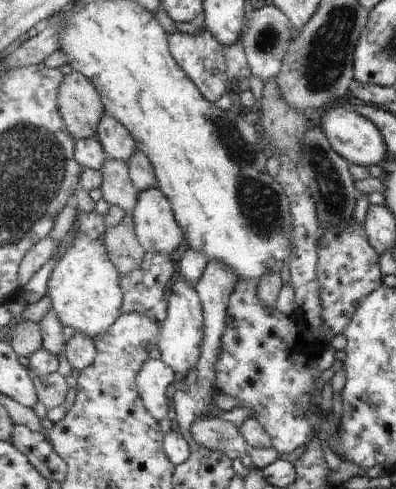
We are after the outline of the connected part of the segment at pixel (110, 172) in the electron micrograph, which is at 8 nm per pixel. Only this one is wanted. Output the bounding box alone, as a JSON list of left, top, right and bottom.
[101,157,139,214]

